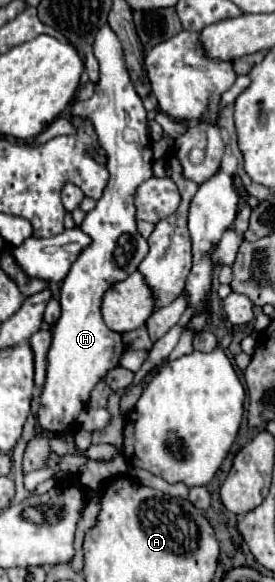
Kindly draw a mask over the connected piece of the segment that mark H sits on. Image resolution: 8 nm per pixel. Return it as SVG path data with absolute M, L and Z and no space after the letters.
M103 27L93 43L93 53L99 61L101 79L95 85L95 95L73 105L73 115L89 119L99 137L99 145L107 155L109 181L95 209L87 213L81 229L91 237L91 245L73 263L61 287L61 317L53 327L51 347L47 351L47 377L41 389L41 405L37 425L51 435L73 433L79 413L89 405L89 395L97 381L105 379L119 365L125 351L119 333L111 331L101 319L101 297L115 283L137 271L139 263L149 253L149 243L137 231L135 193L137 187L153 177L153 151L147 137L147 111L141 97L133 89L119 39L109 27Z

